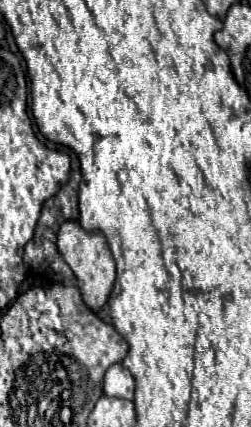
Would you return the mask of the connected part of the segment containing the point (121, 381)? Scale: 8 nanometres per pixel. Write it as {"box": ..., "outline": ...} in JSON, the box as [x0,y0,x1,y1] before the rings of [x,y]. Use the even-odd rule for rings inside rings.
{"box":[103,365,135,399],"outline":[[[111,365],[105,373],[103,391],[109,397],[121,397],[121,399],[133,399],[135,395],[135,379],[123,365]]]}

